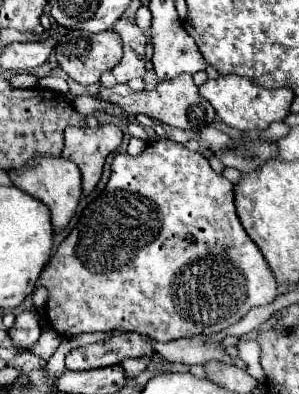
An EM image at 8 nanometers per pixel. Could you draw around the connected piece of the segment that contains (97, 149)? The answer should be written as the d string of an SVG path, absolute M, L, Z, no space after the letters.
M98 124L98 128L66 128L62 156L72 160L82 172L84 194L90 194L102 176L104 160L122 144L122 130L116 124Z

